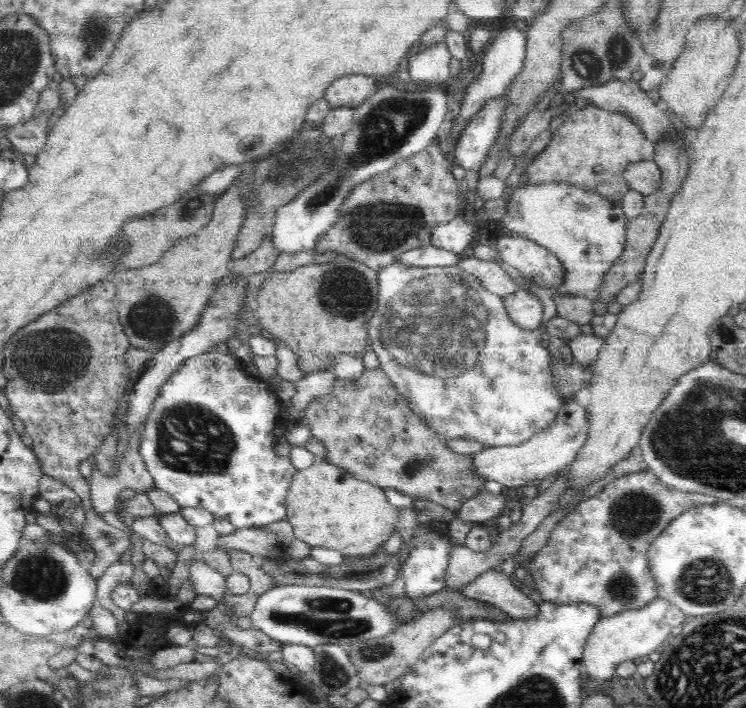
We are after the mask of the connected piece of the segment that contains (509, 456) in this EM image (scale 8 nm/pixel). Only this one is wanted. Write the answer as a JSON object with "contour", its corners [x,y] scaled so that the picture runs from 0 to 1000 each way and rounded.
{"contour":[[[769,564],[757,565],[745,590],[741,590],[740,599],[732,607],[716,613],[710,621],[686,630],[651,631],[635,640],[633,643],[635,668],[638,674],[646,674],[649,681],[665,678],[681,688],[721,681],[732,672],[741,671],[745,664],[757,662],[761,655],[772,650],[787,621],[790,606],[788,581]]]}

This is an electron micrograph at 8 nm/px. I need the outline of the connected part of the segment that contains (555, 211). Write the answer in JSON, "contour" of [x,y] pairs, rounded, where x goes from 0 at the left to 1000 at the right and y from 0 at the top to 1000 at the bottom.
{"contour":[[[698,256],[688,268],[677,298],[674,315],[684,332],[714,339],[753,369],[759,387],[756,398],[741,407],[743,417],[795,417],[804,410],[810,388],[836,353],[843,311],[834,291],[767,258]]]}

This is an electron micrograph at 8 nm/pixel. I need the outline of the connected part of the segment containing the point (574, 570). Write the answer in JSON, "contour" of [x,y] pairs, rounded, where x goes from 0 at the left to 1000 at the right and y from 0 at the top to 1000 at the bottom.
{"contour":[[[869,662],[834,671],[814,684],[799,701],[777,708],[768,722],[747,737],[733,767],[713,787],[709,815],[727,847],[745,853],[786,850],[802,860],[806,873],[863,859],[869,850],[883,843],[879,821],[870,805],[867,780],[871,768],[917,720],[960,710],[960,703],[946,698],[906,692]]]}

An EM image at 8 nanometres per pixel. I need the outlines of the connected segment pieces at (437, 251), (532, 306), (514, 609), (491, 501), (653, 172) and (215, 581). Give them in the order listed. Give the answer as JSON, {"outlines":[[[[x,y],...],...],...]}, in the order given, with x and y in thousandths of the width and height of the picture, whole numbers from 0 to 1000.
{"outlines":[[[[576,342],[571,347],[558,349],[540,356],[534,370],[547,377],[572,377],[609,376],[614,373],[615,367],[614,357],[582,349]]],[[[700,408],[681,419],[674,419],[674,429],[684,453],[697,465],[720,469],[727,459],[728,434],[723,421]]],[[[669,802],[643,811],[614,835],[627,845],[665,855],[686,873],[709,874],[721,867],[721,855],[702,840]]],[[[646,692],[638,701],[619,710],[610,729],[625,737],[646,739],[668,732],[677,715],[678,703],[674,699]]],[[[863,225],[840,234],[834,250],[842,258],[843,267],[869,277],[883,270],[887,247],[885,236],[882,236],[875,225]]],[[[263,774],[261,792],[255,801],[253,821],[259,828],[259,835],[267,840],[273,839],[273,842],[283,842],[291,849],[307,833],[303,831],[303,819],[295,808],[283,802],[276,792],[271,788],[272,780]]]]}

